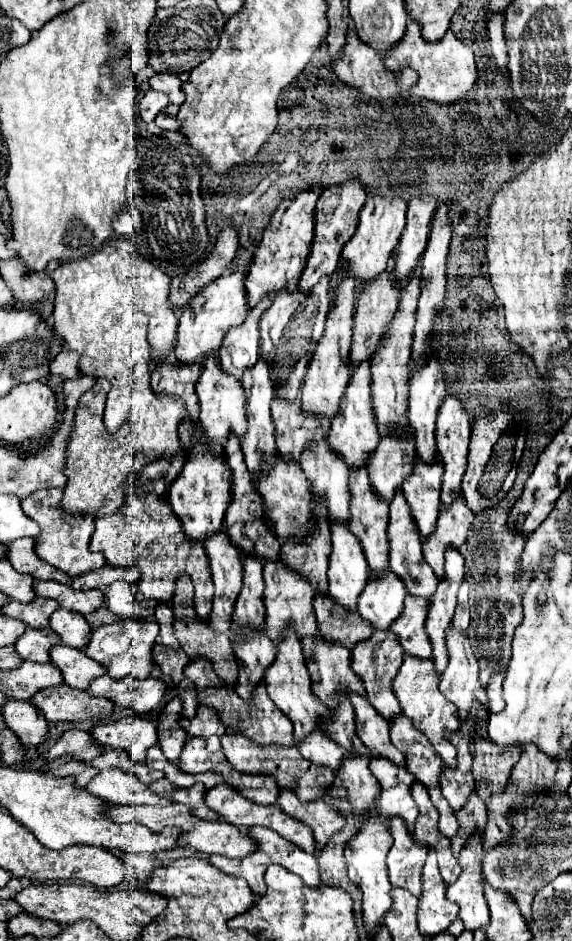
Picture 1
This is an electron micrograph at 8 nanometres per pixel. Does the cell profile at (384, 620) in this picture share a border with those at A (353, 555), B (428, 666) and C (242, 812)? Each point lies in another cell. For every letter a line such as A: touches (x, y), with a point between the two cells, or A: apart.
A: touches (361, 591)
B: apart
C: apart

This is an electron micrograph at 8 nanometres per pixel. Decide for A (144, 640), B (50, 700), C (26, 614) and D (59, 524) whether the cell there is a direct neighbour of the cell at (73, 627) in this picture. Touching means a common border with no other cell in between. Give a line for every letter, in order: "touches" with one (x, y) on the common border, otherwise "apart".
A: touches (90, 639)
B: apart
C: touches (51, 615)
D: apart

